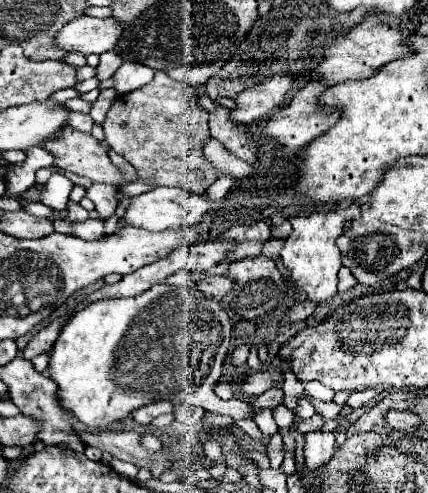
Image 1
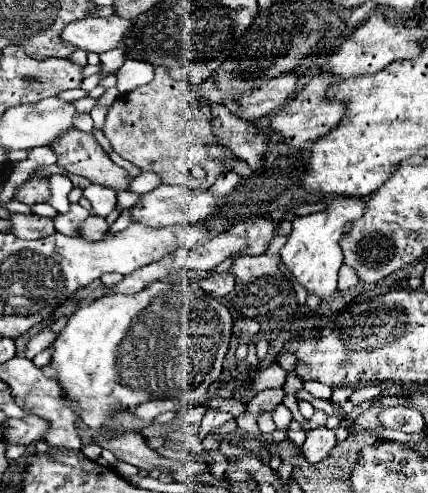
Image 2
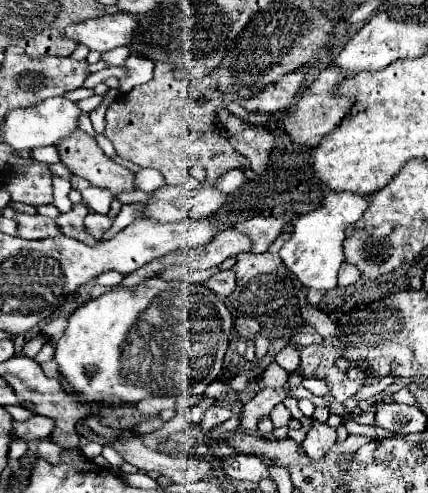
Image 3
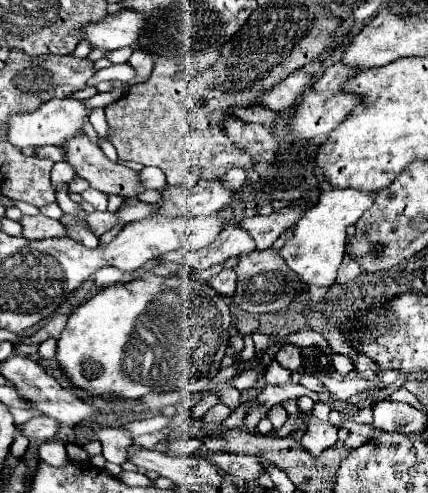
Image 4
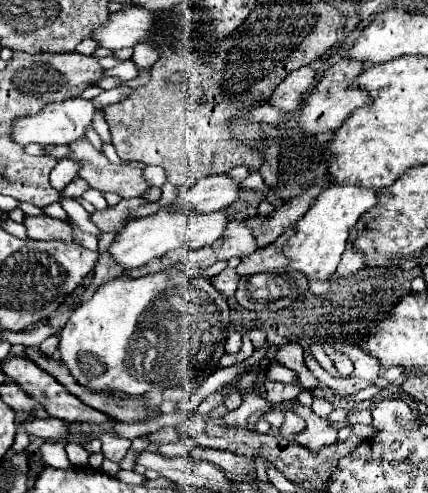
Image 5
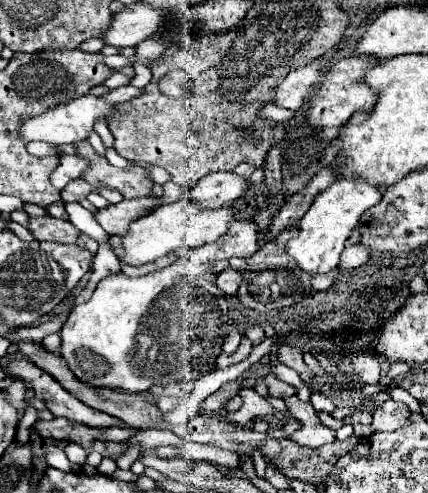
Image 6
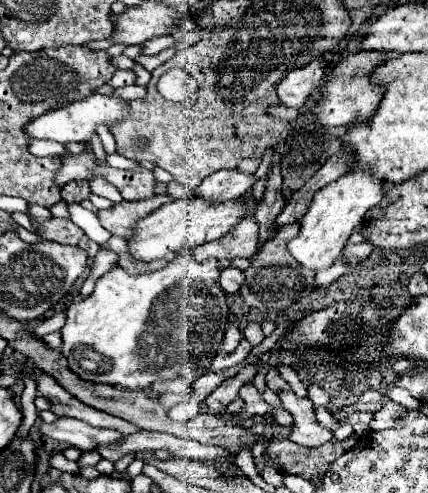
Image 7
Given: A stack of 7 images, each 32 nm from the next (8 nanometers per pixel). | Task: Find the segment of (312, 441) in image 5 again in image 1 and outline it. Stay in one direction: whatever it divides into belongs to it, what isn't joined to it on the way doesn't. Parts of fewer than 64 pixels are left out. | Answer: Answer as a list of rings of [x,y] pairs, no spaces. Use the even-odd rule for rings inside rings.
[[[308,432],[306,434],[306,444],[304,444],[304,460],[310,470],[316,470],[318,466],[326,464],[334,452],[336,440],[334,432]]]

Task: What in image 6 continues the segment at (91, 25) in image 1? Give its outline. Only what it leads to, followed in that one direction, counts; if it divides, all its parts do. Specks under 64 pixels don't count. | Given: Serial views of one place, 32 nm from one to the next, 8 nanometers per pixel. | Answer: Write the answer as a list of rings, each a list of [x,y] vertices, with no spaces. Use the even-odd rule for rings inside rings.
[[[144,2],[124,6],[122,12],[114,14],[112,26],[102,40],[120,48],[138,46],[140,42],[160,32],[160,28],[164,28],[164,16],[168,16],[168,10],[152,8]]]

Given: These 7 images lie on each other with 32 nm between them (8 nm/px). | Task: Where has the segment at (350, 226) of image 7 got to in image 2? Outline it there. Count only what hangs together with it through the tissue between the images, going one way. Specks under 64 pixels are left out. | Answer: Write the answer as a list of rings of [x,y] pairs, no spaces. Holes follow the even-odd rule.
[[[328,196],[326,208],[302,218],[292,220],[292,234],[288,236],[288,242],[280,250],[280,258],[284,266],[292,272],[292,276],[308,290],[318,294],[320,298],[328,296],[336,290],[338,270],[342,266],[342,248],[340,238],[344,236],[344,226],[348,222],[356,222],[364,212],[364,200],[358,196]]]

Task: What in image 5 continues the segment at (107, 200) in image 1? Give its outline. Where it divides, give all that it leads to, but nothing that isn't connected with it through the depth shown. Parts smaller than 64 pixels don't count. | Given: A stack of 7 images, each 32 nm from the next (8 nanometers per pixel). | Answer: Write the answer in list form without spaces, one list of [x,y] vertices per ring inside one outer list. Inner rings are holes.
[[[88,190],[88,192],[84,194],[84,198],[86,198],[96,210],[104,210],[104,208],[108,206],[108,202],[104,200],[104,196],[102,196],[98,190]]]

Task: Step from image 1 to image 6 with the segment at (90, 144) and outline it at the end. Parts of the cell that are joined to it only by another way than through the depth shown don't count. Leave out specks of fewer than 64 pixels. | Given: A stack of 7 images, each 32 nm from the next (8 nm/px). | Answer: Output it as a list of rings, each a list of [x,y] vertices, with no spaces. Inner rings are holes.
[[[88,140],[76,144],[78,154],[90,160],[90,168],[84,172],[84,178],[96,186],[98,182],[116,188],[126,200],[132,198],[144,198],[152,196],[152,178],[148,176],[148,170],[142,166],[130,166],[130,168],[114,168],[108,164],[106,158],[100,158]]]

